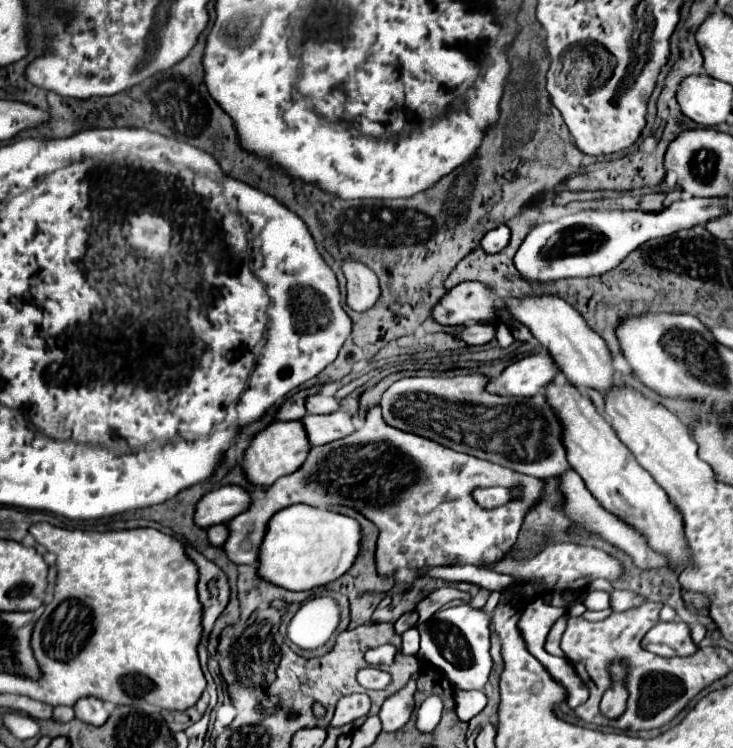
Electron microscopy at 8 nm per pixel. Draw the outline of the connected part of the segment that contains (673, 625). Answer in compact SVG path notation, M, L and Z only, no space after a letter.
M658 622L644 636L644 650L658 656L694 654L698 646L690 638L690 628L684 622Z

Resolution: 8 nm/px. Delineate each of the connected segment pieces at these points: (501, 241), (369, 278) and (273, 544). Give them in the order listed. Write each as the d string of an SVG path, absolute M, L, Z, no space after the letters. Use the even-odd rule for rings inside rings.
M498 226L482 238L482 248L486 254L496 254L496 252L504 250L508 246L508 242L510 242L510 228Z
M346 260L342 266L342 272L348 280L346 306L350 306L356 312L364 312L364 310L372 308L380 296L378 278L374 276L374 272L354 260Z
M306 504L284 508L276 512L266 526L266 534L258 550L258 576L286 590L324 586L350 568L358 554L358 540L358 522L348 516Z

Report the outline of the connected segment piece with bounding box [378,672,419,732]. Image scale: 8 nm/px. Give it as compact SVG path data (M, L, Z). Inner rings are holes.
M419 672L411 676L409 682L397 693L388 697L380 708L380 720L384 732L394 732L402 728L415 708L414 693Z

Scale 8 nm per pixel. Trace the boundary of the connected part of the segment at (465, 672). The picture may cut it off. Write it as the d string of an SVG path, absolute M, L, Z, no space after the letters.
M492 591L484 608L476 610L468 604L438 610L428 622L418 626L420 632L420 652L418 658L430 662L432 666L446 672L448 680L458 690L482 690L488 682L488 674L492 668L490 658L490 620L496 608L500 592Z

